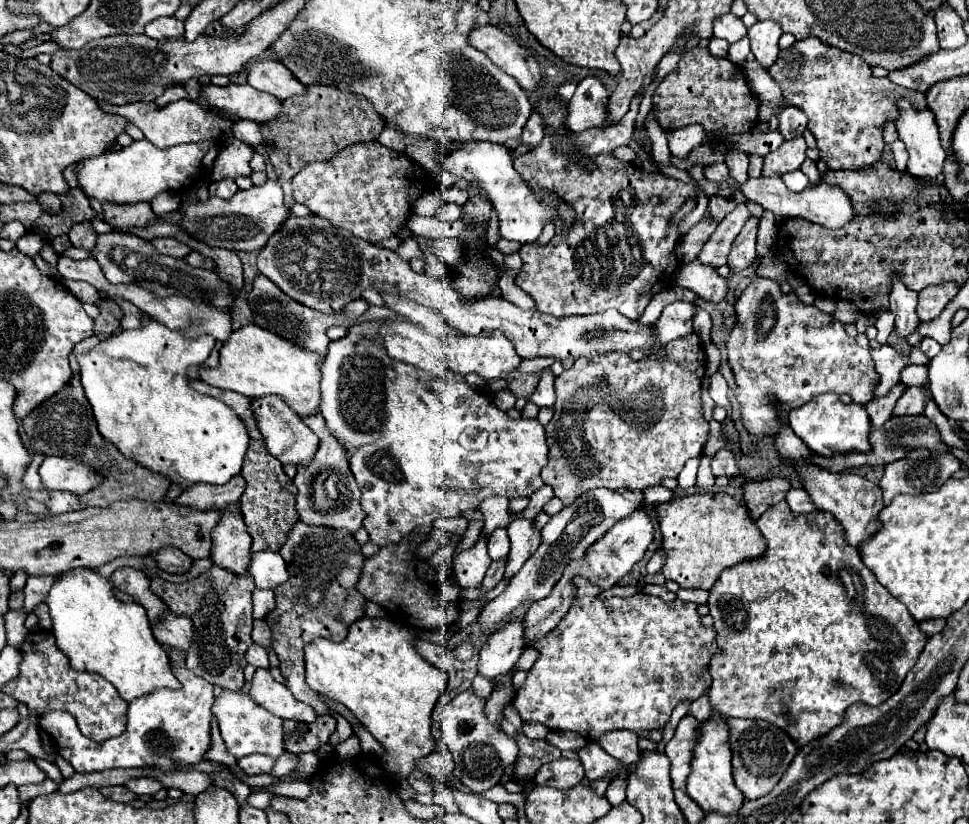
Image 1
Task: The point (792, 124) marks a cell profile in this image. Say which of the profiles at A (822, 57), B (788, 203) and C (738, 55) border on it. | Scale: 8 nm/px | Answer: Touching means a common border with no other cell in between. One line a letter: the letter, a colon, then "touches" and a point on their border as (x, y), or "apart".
A: touches (800, 110)
B: apart
C: apart

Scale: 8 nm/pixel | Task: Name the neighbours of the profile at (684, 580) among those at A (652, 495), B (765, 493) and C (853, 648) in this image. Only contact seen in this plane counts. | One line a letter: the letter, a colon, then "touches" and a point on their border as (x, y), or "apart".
A: touches (663, 502)
B: touches (748, 512)
C: touches (744, 559)

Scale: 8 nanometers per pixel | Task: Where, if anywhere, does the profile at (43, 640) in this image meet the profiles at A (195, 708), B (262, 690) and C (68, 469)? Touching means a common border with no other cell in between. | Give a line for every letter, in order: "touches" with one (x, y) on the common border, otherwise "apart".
A: touches (81, 730)
B: apart
C: apart

